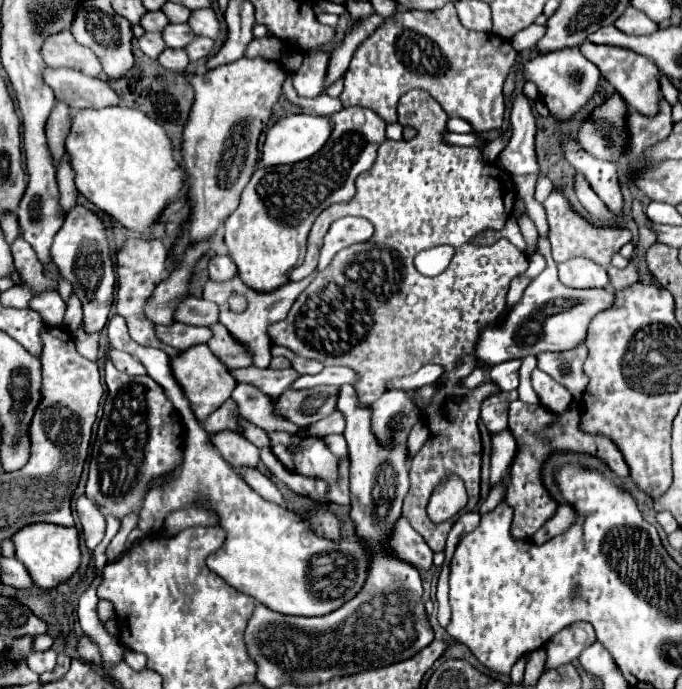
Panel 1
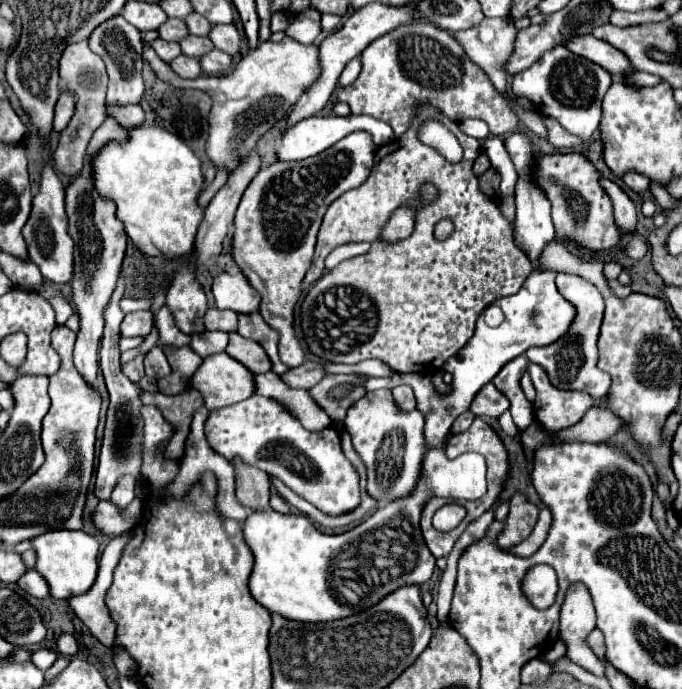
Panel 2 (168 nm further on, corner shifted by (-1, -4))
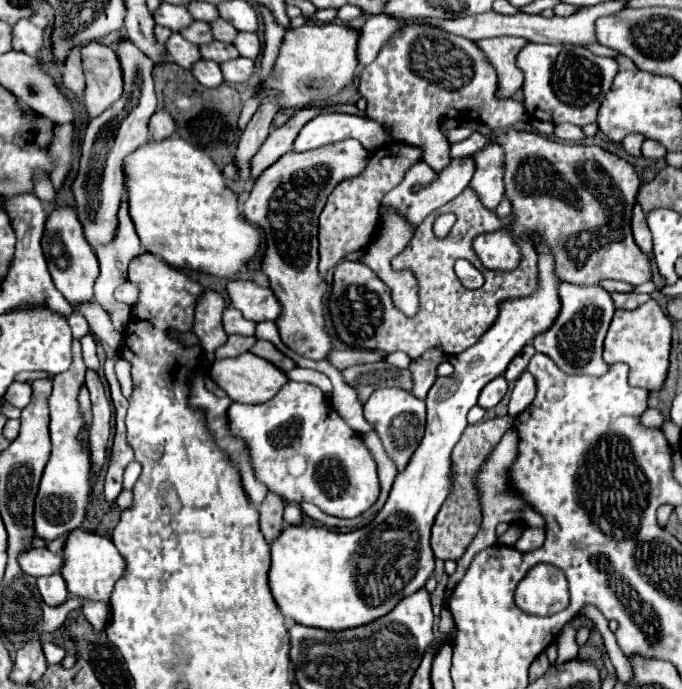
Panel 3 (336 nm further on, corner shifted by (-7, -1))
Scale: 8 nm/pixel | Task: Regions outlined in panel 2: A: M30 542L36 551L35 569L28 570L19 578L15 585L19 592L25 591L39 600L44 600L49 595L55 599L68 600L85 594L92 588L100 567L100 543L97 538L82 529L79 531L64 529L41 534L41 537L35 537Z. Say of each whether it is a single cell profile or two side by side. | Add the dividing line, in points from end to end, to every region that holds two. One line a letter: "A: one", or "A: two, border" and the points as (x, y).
A: two, border (35, 569), (47, 582), (50, 594)

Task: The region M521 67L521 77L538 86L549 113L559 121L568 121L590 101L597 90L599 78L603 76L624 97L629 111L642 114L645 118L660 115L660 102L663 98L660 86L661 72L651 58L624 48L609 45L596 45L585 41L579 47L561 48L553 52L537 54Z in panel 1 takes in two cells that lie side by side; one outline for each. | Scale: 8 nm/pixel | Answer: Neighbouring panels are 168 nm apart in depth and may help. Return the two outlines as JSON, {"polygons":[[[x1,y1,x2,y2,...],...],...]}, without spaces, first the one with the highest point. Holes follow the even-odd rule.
{"polygons":[[[585,41,579,47,585,58,593,62,603,78,615,88,615,92,624,97,629,111,642,114,645,118,660,115,660,102,663,98,660,86,662,74,651,58,617,46,596,45,590,41]],[[567,47,537,54,535,58,525,63,521,67,521,77,538,86,541,99,548,106,549,113,561,122,575,116,575,113,590,101,602,76,596,65,585,58,580,47]]]}

